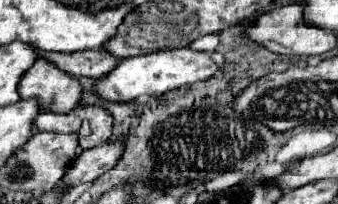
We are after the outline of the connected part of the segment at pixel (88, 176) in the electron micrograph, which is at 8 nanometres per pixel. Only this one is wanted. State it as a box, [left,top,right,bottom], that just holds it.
[64,140,124,188]

